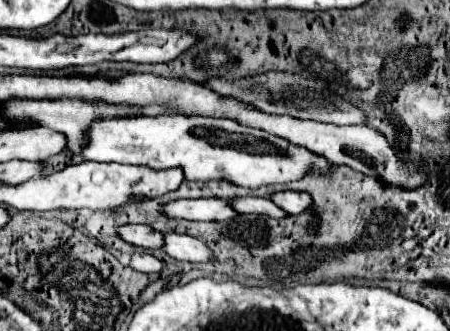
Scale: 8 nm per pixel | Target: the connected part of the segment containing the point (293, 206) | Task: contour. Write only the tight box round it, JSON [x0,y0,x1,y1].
[271,191,313,215]

